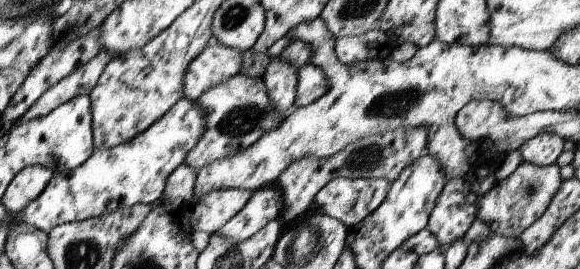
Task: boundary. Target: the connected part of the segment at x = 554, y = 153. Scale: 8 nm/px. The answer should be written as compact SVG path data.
M542 133L526 141L518 149L523 162L538 166L548 166L556 163L563 153L564 139L554 133Z

